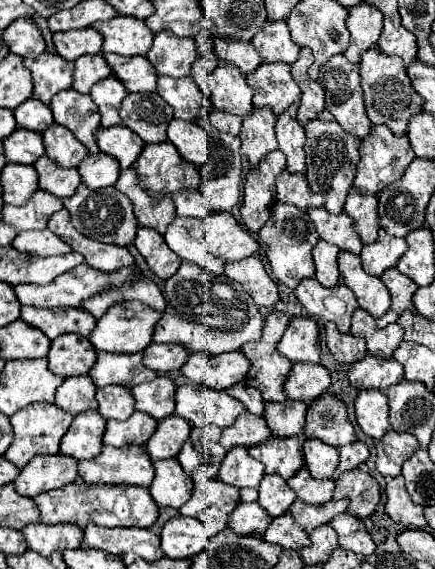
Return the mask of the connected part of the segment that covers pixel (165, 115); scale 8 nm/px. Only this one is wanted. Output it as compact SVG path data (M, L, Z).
M155 91L129 93L121 105L121 121L145 143L163 143L167 141L167 127L173 121L173 109Z

